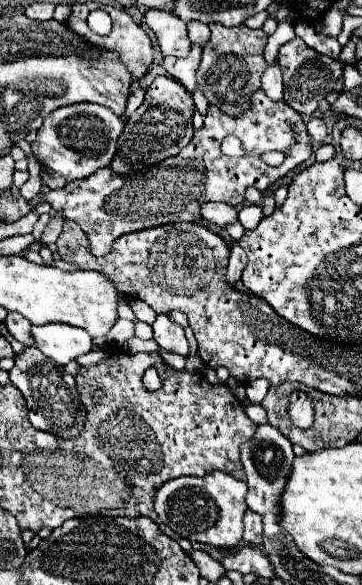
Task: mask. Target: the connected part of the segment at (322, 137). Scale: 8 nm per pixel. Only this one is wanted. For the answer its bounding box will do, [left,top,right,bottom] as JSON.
[307,115,329,145]

